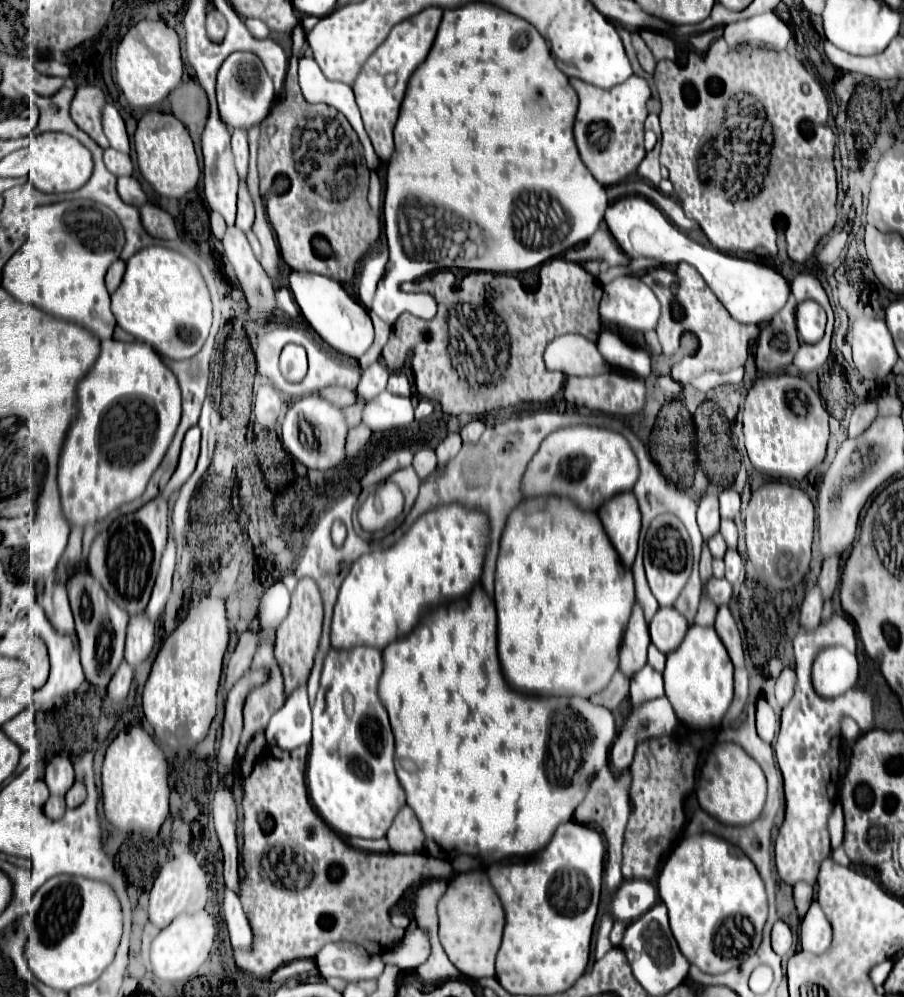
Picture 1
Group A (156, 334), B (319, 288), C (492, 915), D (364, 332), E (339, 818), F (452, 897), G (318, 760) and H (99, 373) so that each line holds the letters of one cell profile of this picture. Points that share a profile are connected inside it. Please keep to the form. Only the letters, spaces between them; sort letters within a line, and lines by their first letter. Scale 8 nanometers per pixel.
A
B D
C F
E G
H

